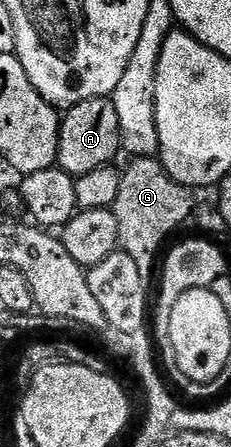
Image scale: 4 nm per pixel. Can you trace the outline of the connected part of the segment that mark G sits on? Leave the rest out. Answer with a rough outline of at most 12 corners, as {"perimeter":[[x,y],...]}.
{"perimeter":[[160,159],[121,173],[120,251],[155,280],[161,243],[195,200]]}

